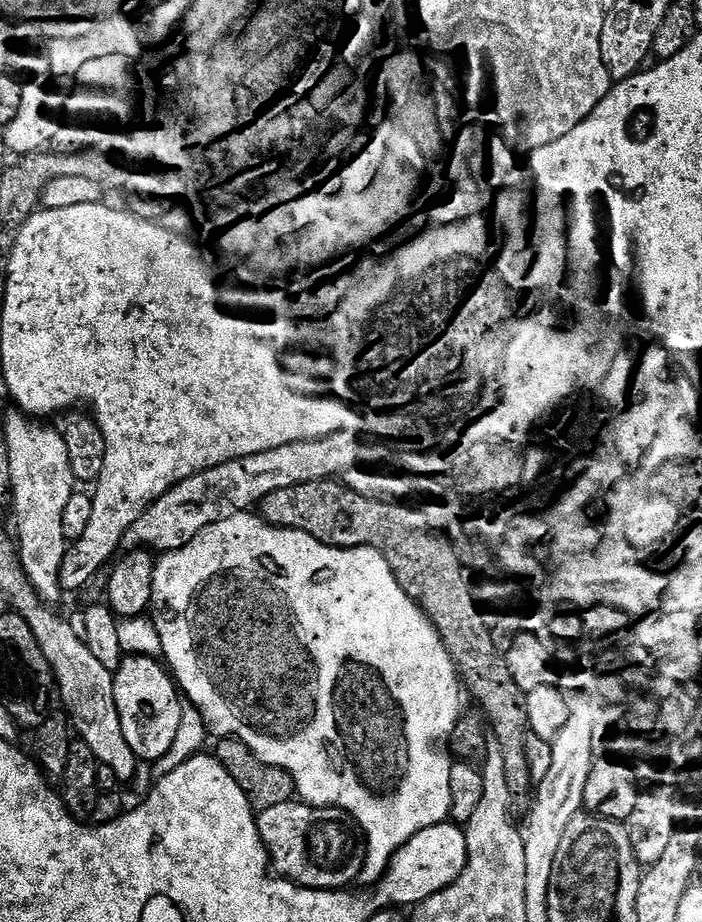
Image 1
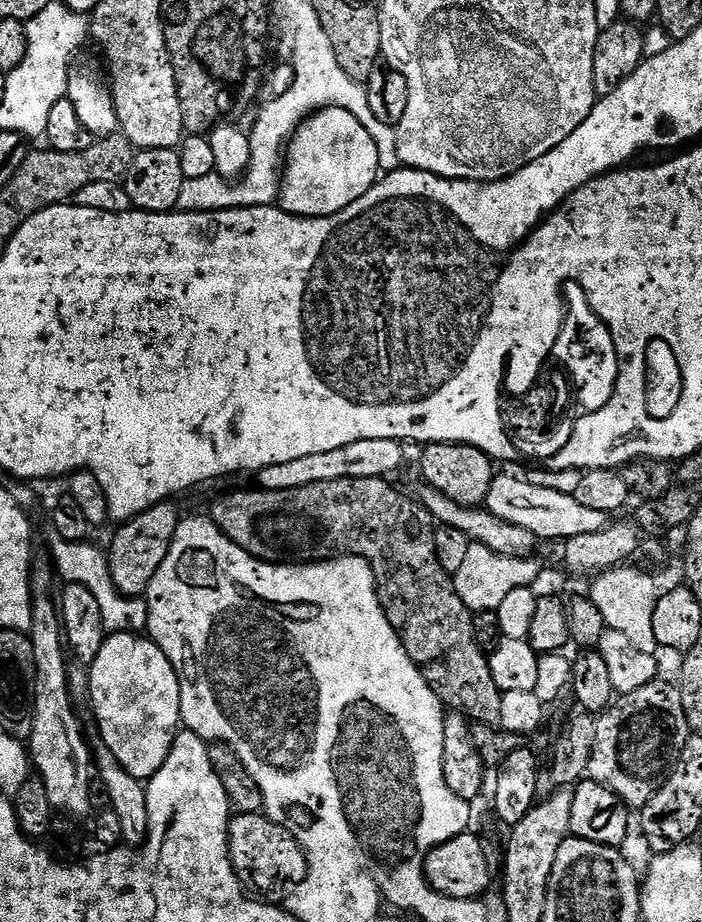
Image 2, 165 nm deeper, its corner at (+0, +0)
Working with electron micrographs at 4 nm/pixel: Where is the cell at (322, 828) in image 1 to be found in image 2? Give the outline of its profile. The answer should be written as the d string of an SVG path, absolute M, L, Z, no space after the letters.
M241 812L233 815L230 825L232 865L245 889L256 894L280 892L287 884L295 886L308 877L308 856L295 835L264 815L268 814Z

